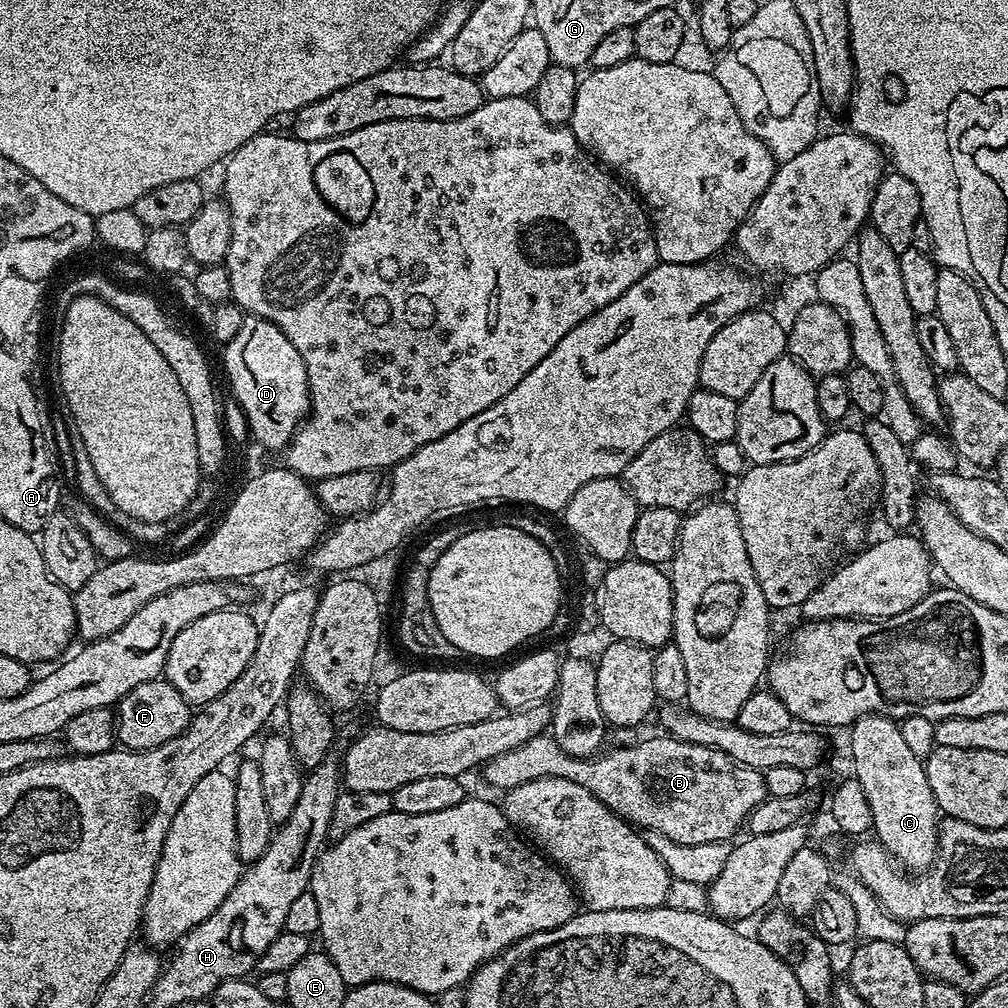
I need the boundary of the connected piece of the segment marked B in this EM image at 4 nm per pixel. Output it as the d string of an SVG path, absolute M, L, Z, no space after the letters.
M541 734L534 738L530 738L526 742L522 742L522 744L514 750L506 750L502 754L498 754L493 760L489 760L487 764L483 765L482 773L484 772L485 782L493 784L494 787L500 788L499 790L507 790L514 786L522 786L522 782L534 782L538 778L546 778L547 776L566 778L570 782L578 782L578 786L590 790L590 794L597 796L611 812L615 812L621 820L627 820L629 824L635 826L637 829L645 830L644 828L649 828L650 831L656 832L655 835L657 837L665 836L679 844L690 845L705 844L706 842L731 841L731 836L734 835L739 828L741 831L741 829L745 827L749 814L768 796L768 785L764 782L764 773L758 771L757 768L739 764L737 760L732 760L726 754L722 754L722 750L718 750L717 748L687 744L686 742L676 739L675 736L667 734L652 736L649 740L642 741L640 745L628 744L625 748L616 748L613 752L607 752L608 751L605 751L603 754L597 754L587 760L578 760L576 757L566 754L566 750L562 750L562 746L558 746L558 742L551 734Z

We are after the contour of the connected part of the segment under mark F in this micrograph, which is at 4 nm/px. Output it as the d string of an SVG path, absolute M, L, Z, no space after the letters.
M157 678L150 682L142 682L142 686L134 686L134 690L130 690L130 694L126 694L120 700L115 739L119 743L121 740L124 743L121 745L128 750L162 746L162 742L170 742L170 738L186 731L189 719L188 701L169 680Z

